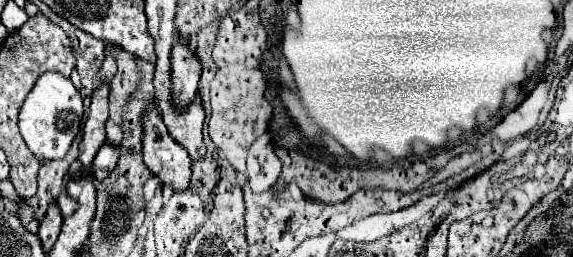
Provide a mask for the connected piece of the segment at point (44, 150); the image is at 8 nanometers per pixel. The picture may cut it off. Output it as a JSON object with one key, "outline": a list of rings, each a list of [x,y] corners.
{"outline":[[[44,72],[36,80],[32,92],[28,94],[28,98],[24,100],[20,108],[18,126],[20,126],[20,134],[24,142],[34,152],[34,156],[44,158],[44,160],[56,160],[56,158],[66,156],[68,146],[72,144],[74,136],[80,130],[82,116],[84,116],[82,96],[72,84],[72,80],[58,72]]]}

